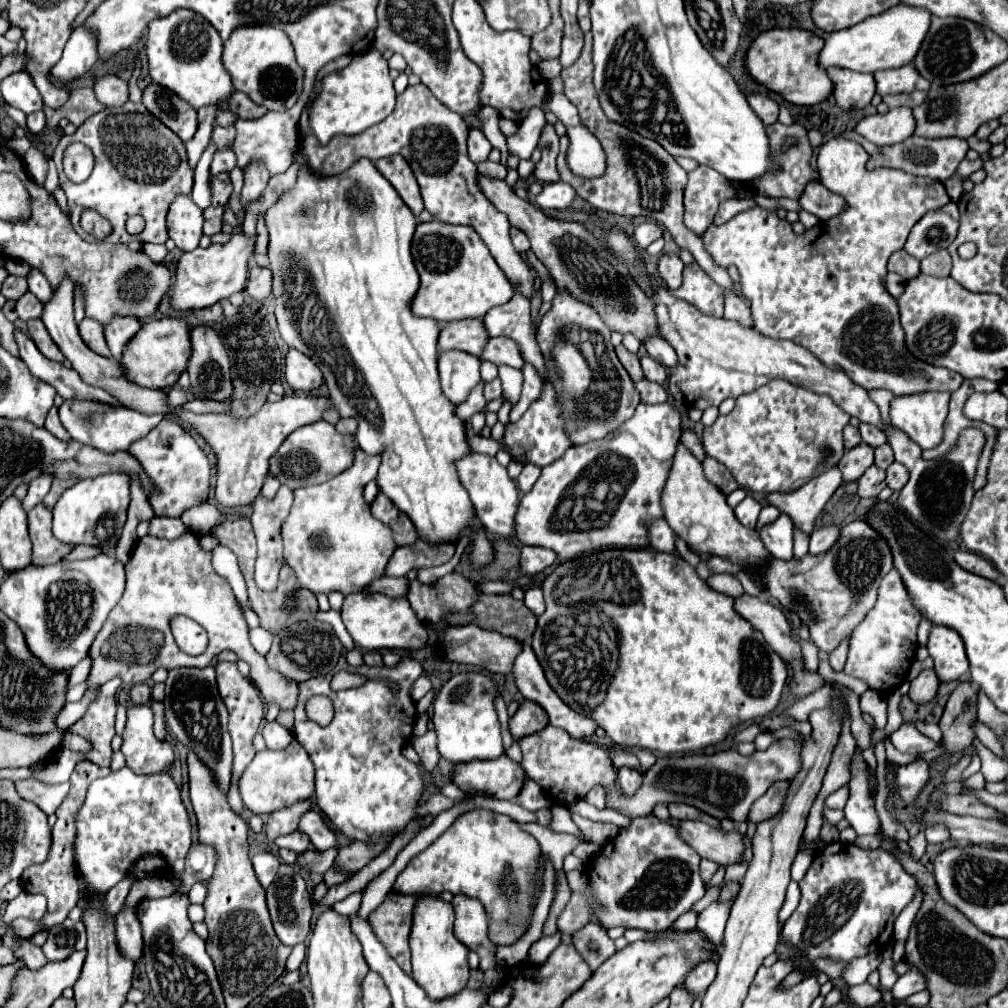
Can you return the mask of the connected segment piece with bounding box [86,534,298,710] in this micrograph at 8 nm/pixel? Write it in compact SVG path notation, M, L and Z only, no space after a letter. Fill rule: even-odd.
M184 534L176 540L144 536L138 540L130 560L126 562L126 590L120 602L108 614L104 628L90 646L90 674L88 688L102 686L112 678L120 678L126 686L150 680L156 668L202 668L208 666L222 650L232 650L238 658L250 664L250 680L256 684L268 704L276 702L280 710L294 710L298 700L298 682L286 680L282 674L268 668L266 658L260 656L250 640L248 626L242 618L236 596L210 564L210 552L198 546L198 536ZM186 614L194 618L208 632L208 648L200 656L184 654L170 632L170 618Z

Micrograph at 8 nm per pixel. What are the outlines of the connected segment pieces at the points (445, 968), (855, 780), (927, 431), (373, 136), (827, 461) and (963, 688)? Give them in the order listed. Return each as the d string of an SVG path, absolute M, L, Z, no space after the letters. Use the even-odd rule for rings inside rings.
M424 894L418 896L412 918L410 932L410 950L412 950L412 978L418 986L426 990L432 1000L442 1000L454 992L466 988L468 982L468 948L460 944L454 936L454 908L450 902L440 900L438 896Z
M856 746L856 752L852 756L852 778L850 778L850 798L844 808L846 820L852 824L852 828L862 834L878 834L880 832L880 818L874 810L874 800L868 794L868 764L862 758L862 748Z
M948 392L894 396L890 402L890 422L904 430L922 450L934 448L942 440L948 400Z
M418 84L408 86L402 94L398 94L394 112L374 128L368 128L368 132L362 132L358 136L334 136L326 146L320 146L316 136L310 134L306 138L306 154L310 166L328 176L348 170L350 164L356 162L360 156L378 160L388 154L402 154L412 166L412 172L420 184L424 206L432 214L432 218L448 224L472 226L490 248L502 272L518 284L518 290L526 298L530 298L534 284L530 270L512 246L510 222L506 214L494 208L494 204L484 196L478 184L478 170L476 164L468 158L466 140L468 124L464 122L464 118L456 112L450 112L450 108L434 98L434 94L424 84Z
M788 380L770 384L736 398L730 414L704 428L702 444L710 458L724 464L740 488L748 492L794 492L810 478L834 468L842 454L842 428L850 416L830 396L798 388Z
M970 680L960 682L952 690L940 720L942 746L946 752L962 752L972 744L976 736L972 724L978 720L976 702L978 702L978 688ZM972 690L974 690L974 700L972 700Z

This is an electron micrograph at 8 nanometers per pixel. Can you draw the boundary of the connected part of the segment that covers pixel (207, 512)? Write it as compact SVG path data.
M210 502L192 506L182 512L182 522L190 532L204 536L204 534L210 534L212 528L220 522L220 510Z

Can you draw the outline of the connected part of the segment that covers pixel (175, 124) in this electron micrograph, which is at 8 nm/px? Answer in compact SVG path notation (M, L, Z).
M152 82L142 92L142 104L184 142L196 134L196 110L190 108L190 104L186 104L176 92L170 92L168 88Z

